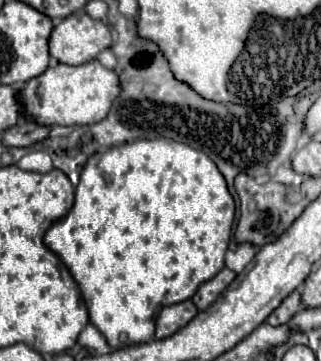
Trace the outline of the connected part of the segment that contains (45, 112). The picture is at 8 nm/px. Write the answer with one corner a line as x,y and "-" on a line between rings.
89,61
77,67
63,63
51,65
43,75
31,79
19,91
19,99
25,105
27,117
37,117
37,123
41,125
91,125
105,119
119,93
121,77
99,61

